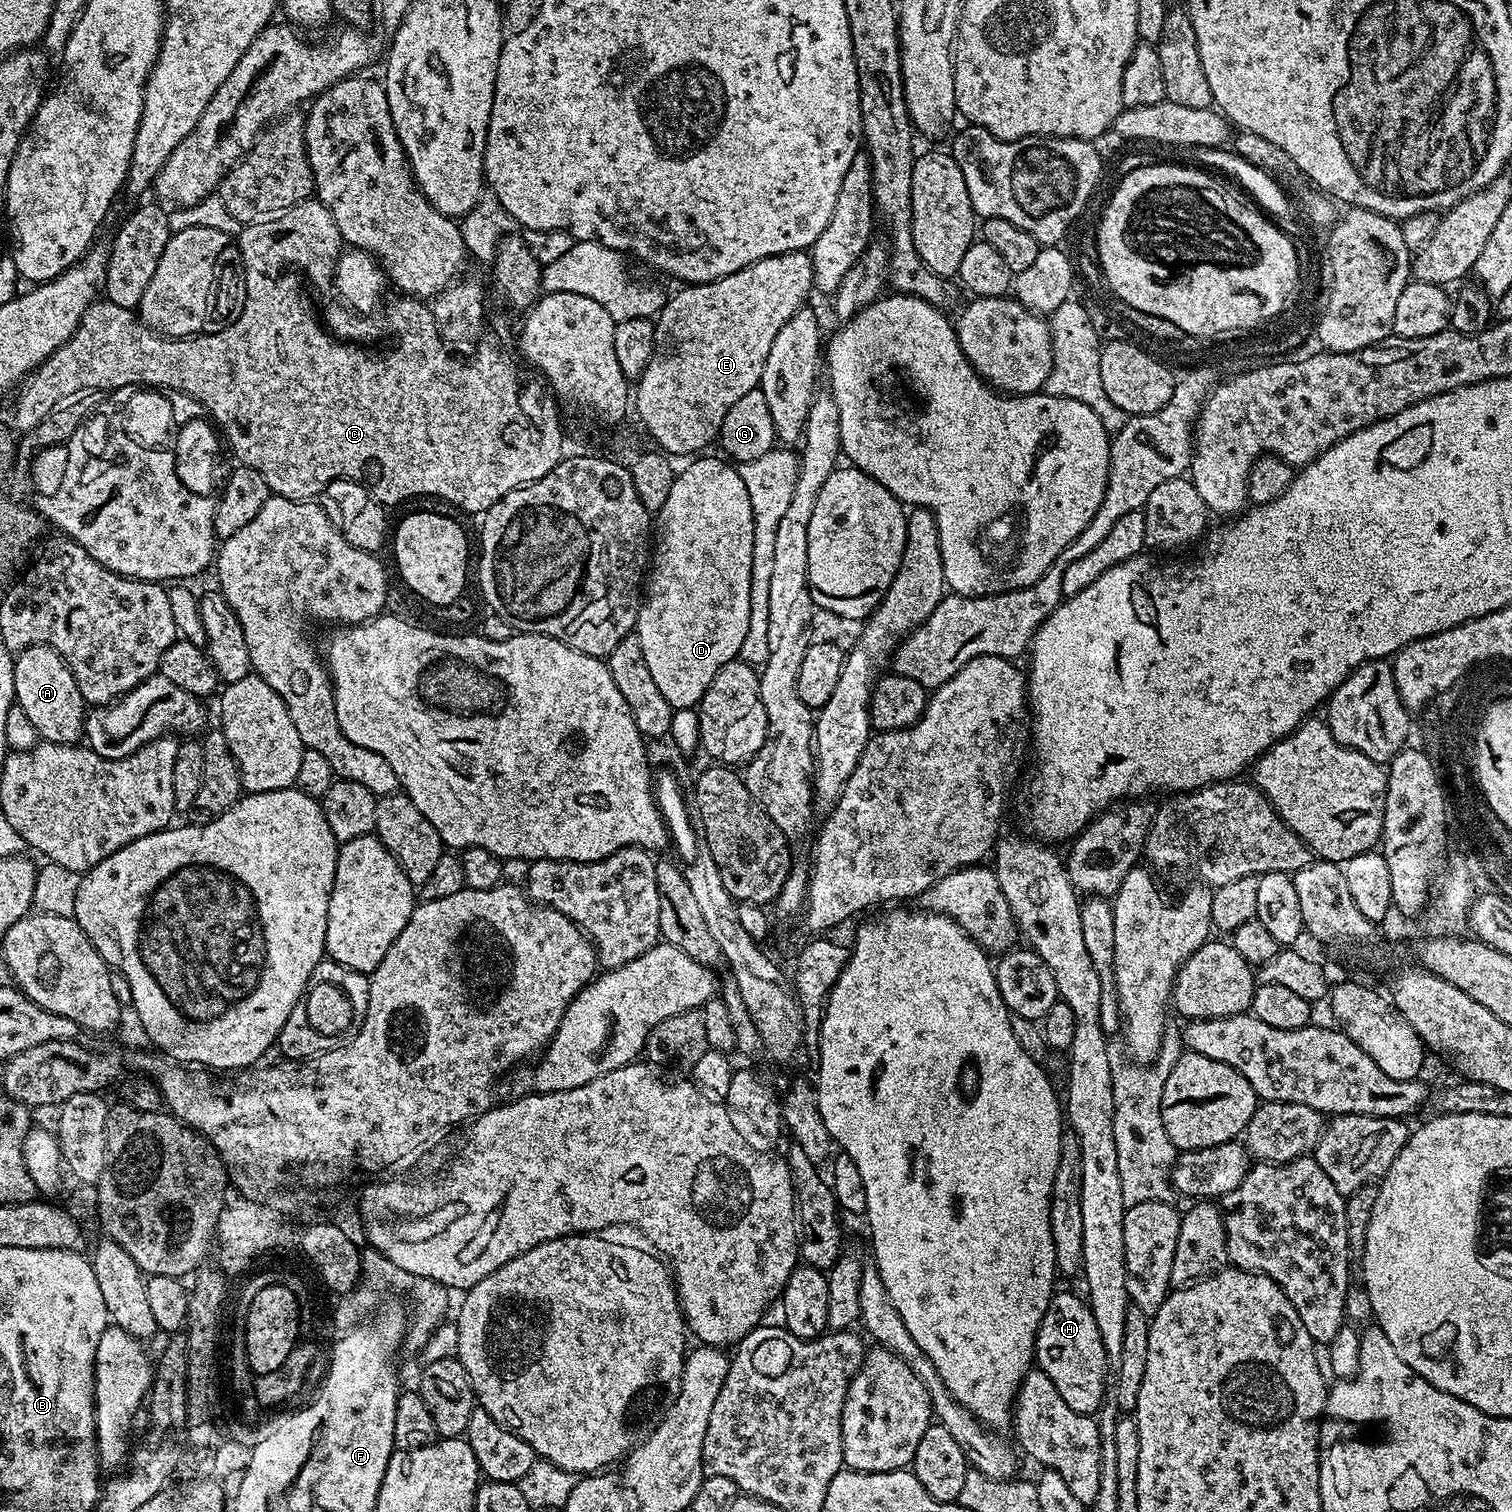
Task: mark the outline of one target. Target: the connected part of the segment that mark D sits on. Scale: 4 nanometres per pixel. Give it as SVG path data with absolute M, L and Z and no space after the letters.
M708 455L693 459L689 468L681 467L677 471L674 486L670 486L670 495L655 521L650 567L634 629L635 636L642 642L642 654L646 654L646 667L674 710L695 709L699 705L710 682L714 682L714 674L739 657L742 641L746 638L746 626L750 626L754 554L754 514L750 510L750 494L746 494L746 482L742 482L739 471L727 459Z

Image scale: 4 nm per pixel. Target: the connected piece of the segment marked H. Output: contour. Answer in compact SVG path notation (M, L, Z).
M1057 1291L1052 1297L1050 1306L1046 1306L1046 1314L1040 1323L1036 1335L1035 1363L1058 1386L1058 1394L1062 1394L1062 1402L1070 1406L1070 1410L1085 1414L1096 1414L1106 1399L1104 1383L1109 1383L1110 1369L1106 1362L1106 1346L1102 1346L1102 1334L1098 1334L1098 1325L1094 1322L1094 1314L1088 1308L1088 1301L1083 1295L1075 1296L1072 1292Z

